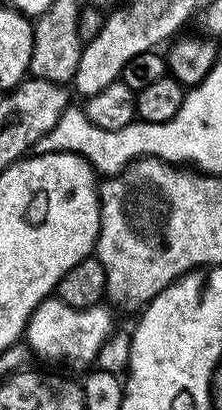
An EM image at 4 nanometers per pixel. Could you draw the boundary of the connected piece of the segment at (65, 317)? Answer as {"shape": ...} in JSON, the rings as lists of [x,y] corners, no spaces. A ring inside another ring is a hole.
{"shape":[[[47,298],[40,306],[36,306],[26,324],[25,343],[33,355],[35,352],[54,364],[67,364],[70,368],[82,368],[85,364],[93,365],[97,361],[98,351],[102,349],[104,342],[110,339],[115,327],[109,311],[111,312],[111,309],[106,306],[73,308],[56,298]]]}

